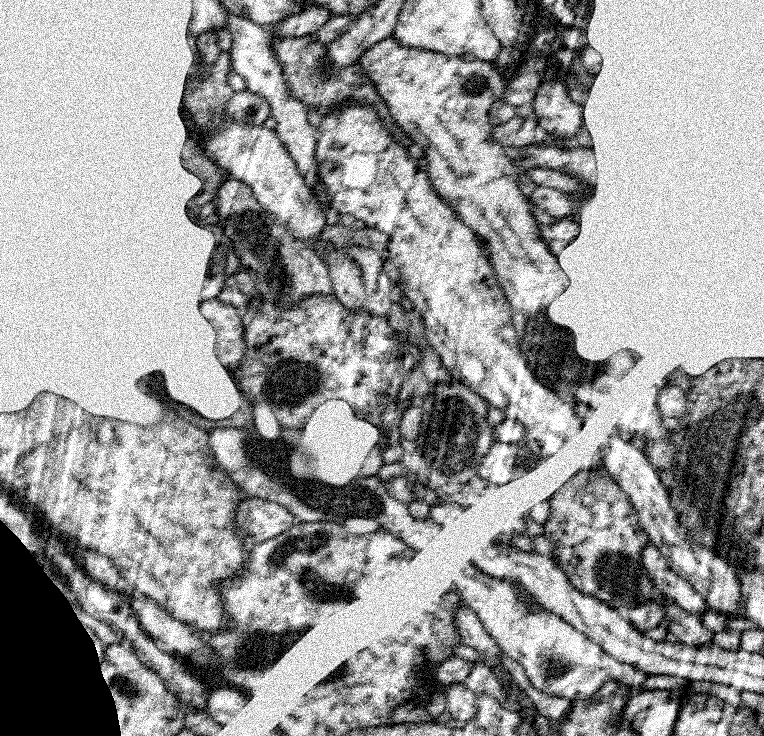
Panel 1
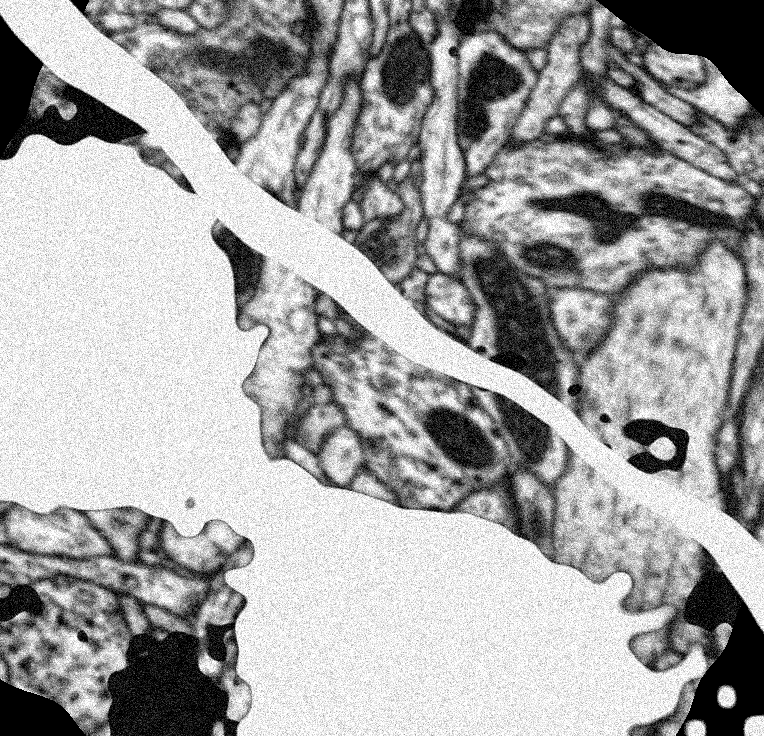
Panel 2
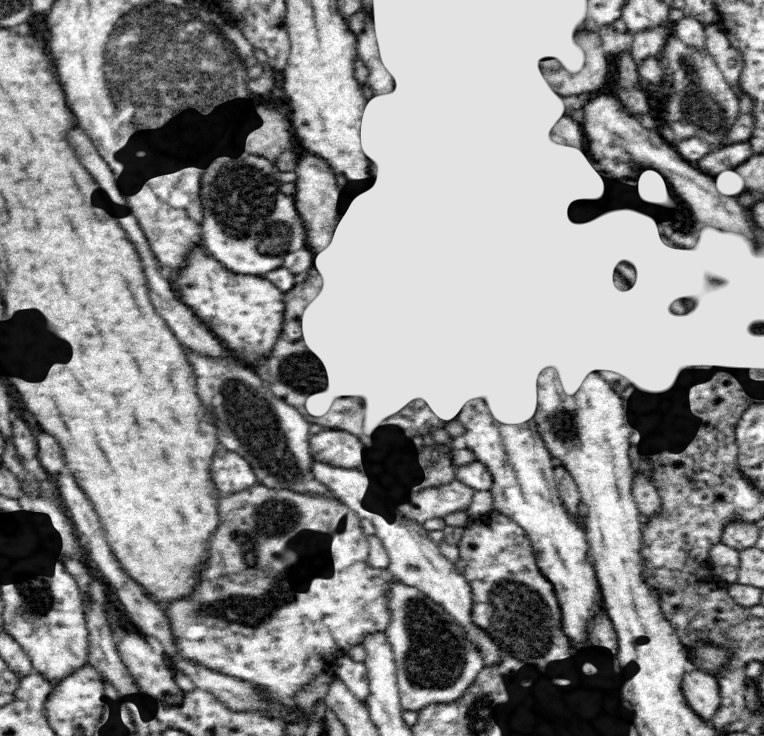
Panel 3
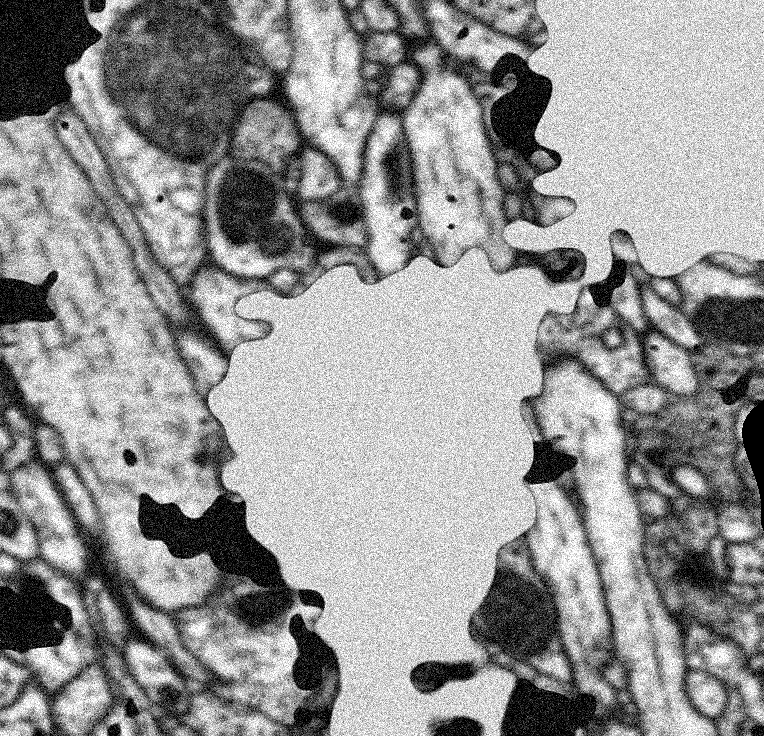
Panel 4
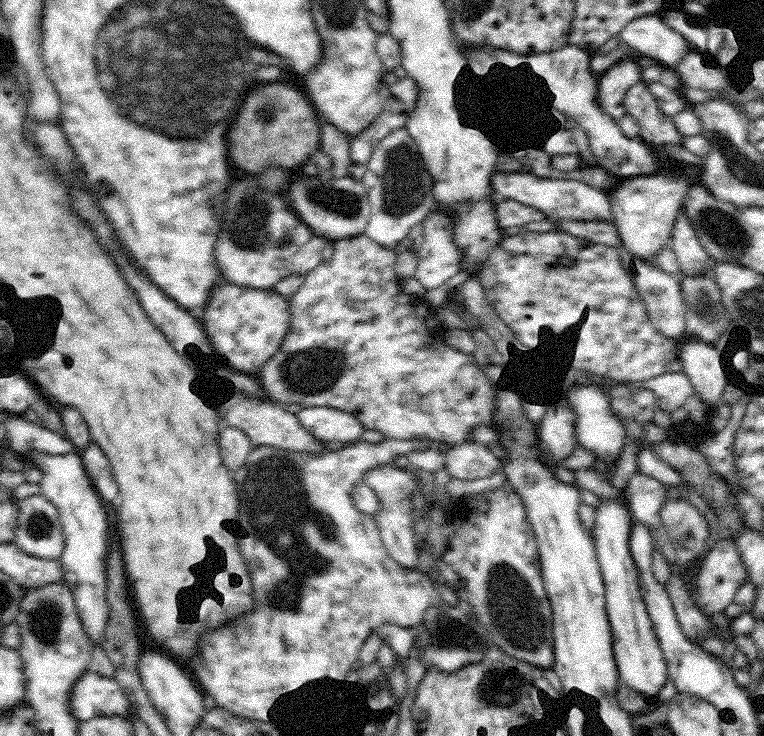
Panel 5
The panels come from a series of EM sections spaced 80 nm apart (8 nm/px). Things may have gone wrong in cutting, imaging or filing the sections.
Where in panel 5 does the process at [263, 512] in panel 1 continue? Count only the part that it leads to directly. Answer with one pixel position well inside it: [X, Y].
[234, 447]

